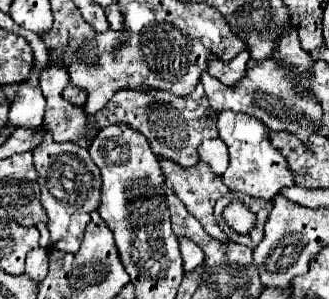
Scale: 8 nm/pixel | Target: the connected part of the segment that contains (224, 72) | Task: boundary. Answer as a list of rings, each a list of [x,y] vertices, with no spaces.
[[[239,53],[239,57],[235,57],[233,61],[225,63],[219,61],[219,57],[209,57],[209,75],[213,75],[215,79],[219,79],[223,85],[227,87],[235,87],[247,71],[247,61],[249,61],[249,53]]]

